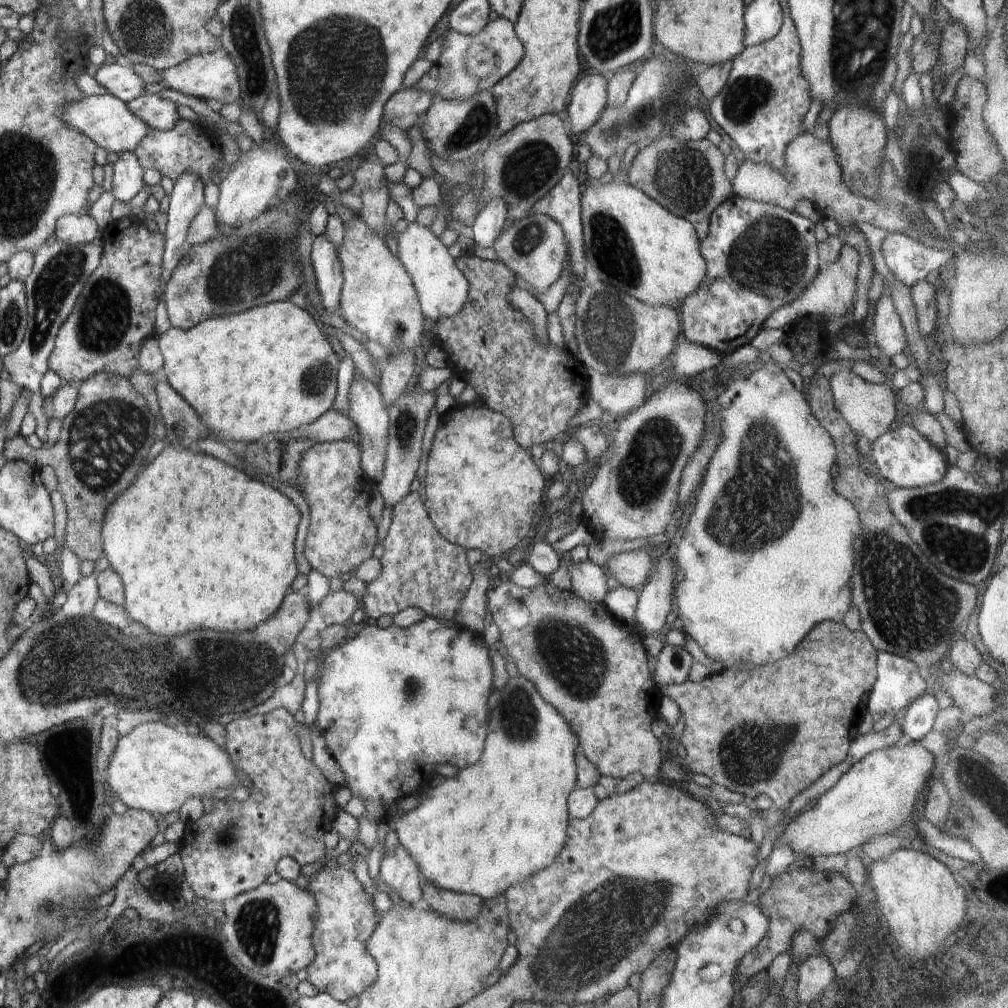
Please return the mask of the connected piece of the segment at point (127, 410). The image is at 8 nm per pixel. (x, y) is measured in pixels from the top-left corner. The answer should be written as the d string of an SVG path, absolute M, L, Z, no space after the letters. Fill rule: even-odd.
M109 371L98 372L77 388L76 403L72 411L62 420L62 431L58 442L46 450L44 447L42 450L30 450L26 446L26 452L28 452L24 458L26 463L32 464L32 458L36 454L38 467L40 464L50 464L56 473L57 490L66 503L65 546L74 552L81 562L84 560L95 562L102 554L100 534L104 512L108 504L118 496L118 492L126 490L128 484L132 484L132 480L140 472L140 468L146 464L146 456L156 438L154 418L142 394L136 391L126 377Z

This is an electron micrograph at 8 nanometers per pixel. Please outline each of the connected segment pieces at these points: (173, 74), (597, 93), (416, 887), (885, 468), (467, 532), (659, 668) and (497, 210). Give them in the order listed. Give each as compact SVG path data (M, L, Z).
M223 47L210 53L189 57L185 62L164 70L163 76L162 82L166 89L176 90L203 100L213 98L223 104L241 101L237 65Z
M588 74L575 83L566 109L574 135L582 137L605 112L606 84L600 74Z
M403 845L383 856L379 872L380 881L393 888L403 901L411 906L423 904L421 870Z
M899 422L894 429L890 428L889 431L884 432L871 444L870 456L875 470L896 487L910 489L931 486L933 483L940 483L947 472L948 464L944 452L925 440L910 423Z
M480 402L456 404L440 415L438 430L428 454L428 470L424 481L427 499L423 500L436 531L445 540L466 550L480 550L487 561L509 554L528 534L533 524L532 518L543 508L546 494L546 477L538 461L527 453L514 441L509 421Z
M666 643L657 658L653 678L658 686L668 687L689 680L689 669L694 660L685 647Z
M501 197L491 199L480 209L469 235L474 239L475 245L488 248L502 233L507 219L505 201Z

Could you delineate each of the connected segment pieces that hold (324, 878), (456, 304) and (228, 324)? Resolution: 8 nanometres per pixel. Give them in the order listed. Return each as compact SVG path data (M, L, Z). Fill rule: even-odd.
M327 864L309 878L305 889L316 900L312 945L316 956L308 966L308 981L338 1002L356 1002L377 980L377 965L368 953L367 941L374 933L379 916L373 896L366 892L355 873L347 866Z
M413 223L407 226L404 232L398 234L398 255L397 258L404 266L407 274L413 280L415 289L419 296L419 306L421 314L424 316L428 326L434 325L436 322L444 318L451 318L459 314L466 304L469 296L469 283L464 274L456 267L455 258L450 256L448 248L444 246L441 240L436 237L427 227Z
M290 301L254 306L240 314L212 316L193 328L167 326L158 334L163 357L162 377L203 418L216 440L252 442L270 435L289 433L304 423L316 421L333 408L337 396L340 356L322 334L313 314Z

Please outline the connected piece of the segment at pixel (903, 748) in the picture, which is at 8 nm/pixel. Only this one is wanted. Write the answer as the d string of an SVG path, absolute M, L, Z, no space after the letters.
M919 741L906 742L882 748L857 761L825 794L822 794L814 808L798 813L796 820L791 820L788 827L779 836L776 845L788 844L797 858L811 859L818 855L849 855L858 851L870 838L888 835L895 829L903 828L916 813L918 794L927 787L932 776L934 755Z

